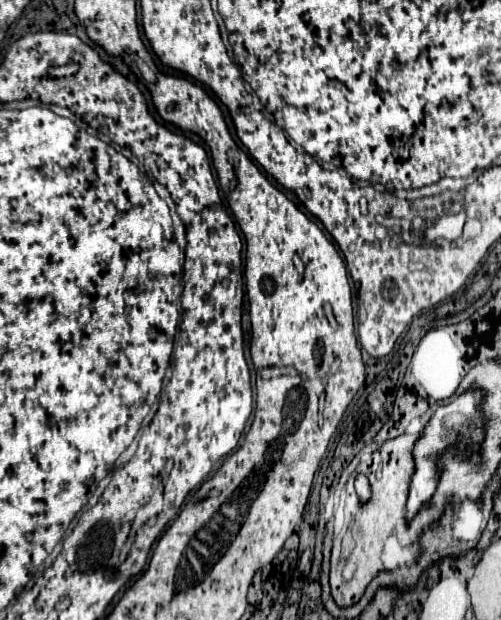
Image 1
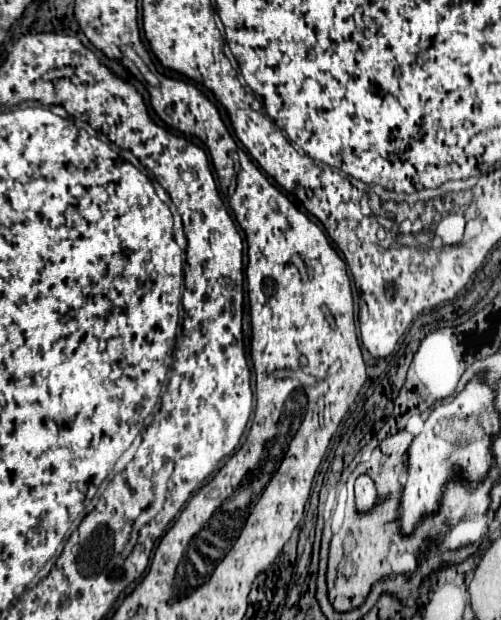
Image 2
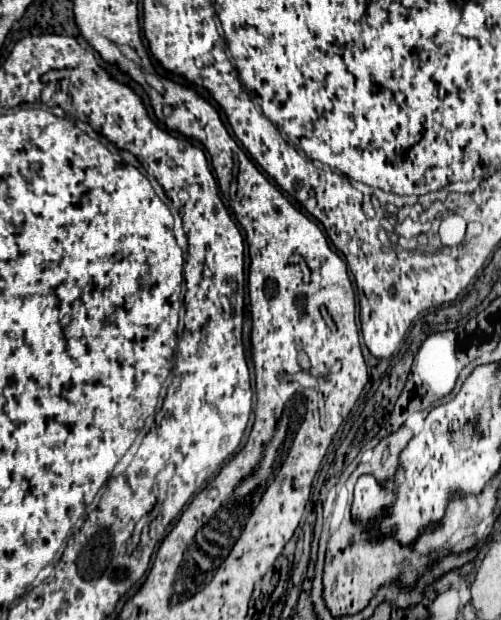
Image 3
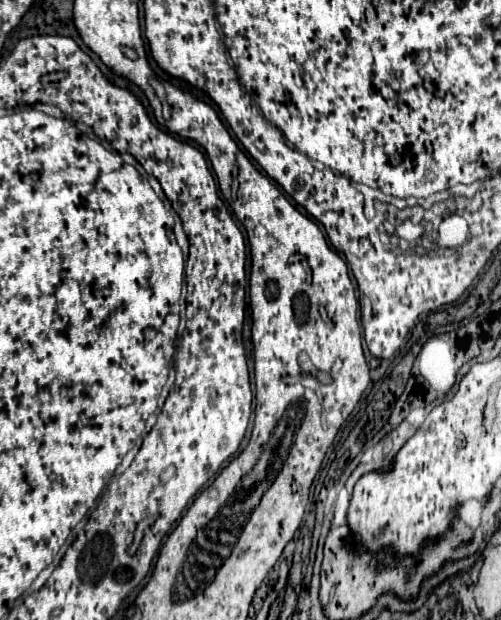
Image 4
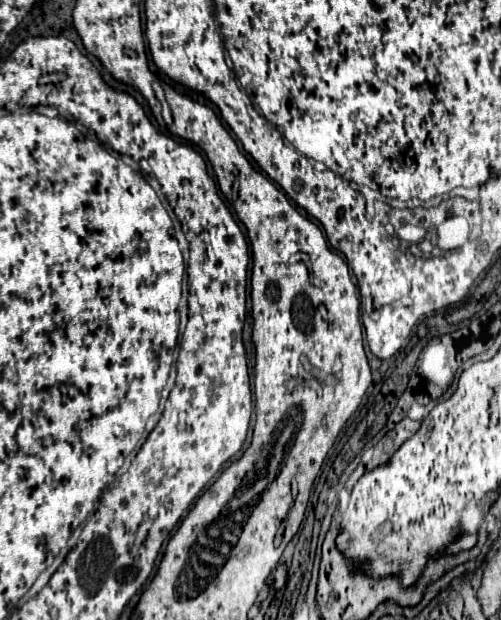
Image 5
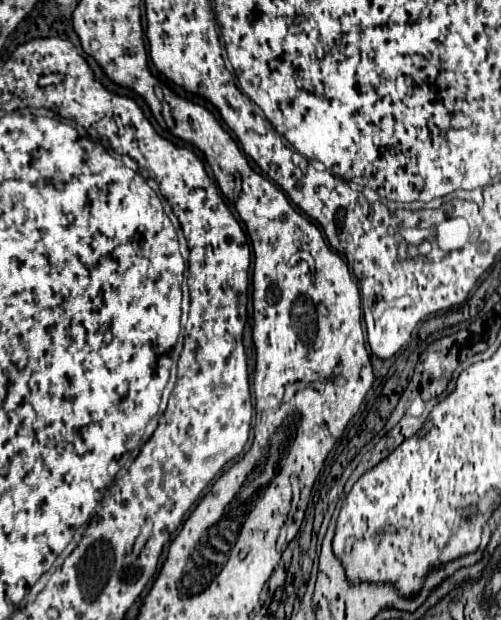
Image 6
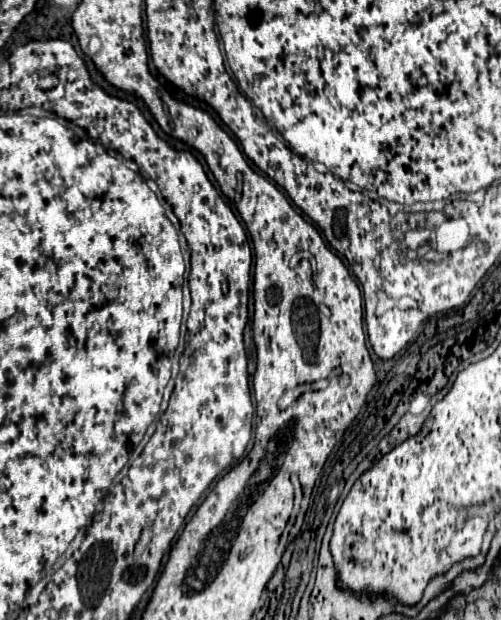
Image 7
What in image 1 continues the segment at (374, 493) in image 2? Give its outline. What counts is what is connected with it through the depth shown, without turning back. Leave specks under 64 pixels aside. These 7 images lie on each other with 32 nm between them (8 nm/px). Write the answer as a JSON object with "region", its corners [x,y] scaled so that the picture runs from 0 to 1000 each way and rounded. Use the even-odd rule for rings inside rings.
{"region":[[[715,765],[711,771],[711,797],[715,797],[715,806],[719,813],[731,813],[739,803],[743,803],[743,784],[739,784],[739,774],[723,765]]]}

